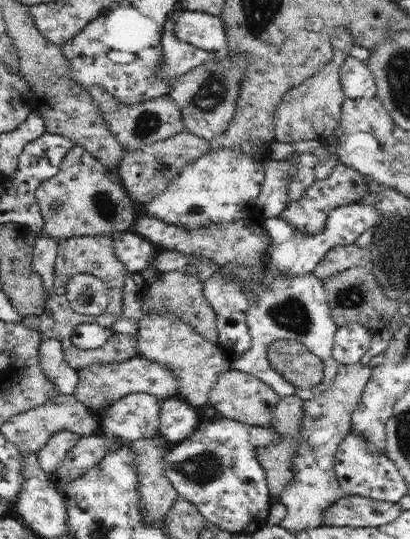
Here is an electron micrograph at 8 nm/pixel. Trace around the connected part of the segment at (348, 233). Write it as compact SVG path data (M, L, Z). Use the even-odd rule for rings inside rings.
M357 201L333 209L327 221L320 233L307 234L292 227L281 217L265 219L264 225L271 236L272 244L268 250L270 269L285 275L297 274L299 277L301 274L313 273L321 259L324 259L331 249L355 244L355 240L361 234L374 227L379 221L379 210L371 208L369 204L359 204Z

